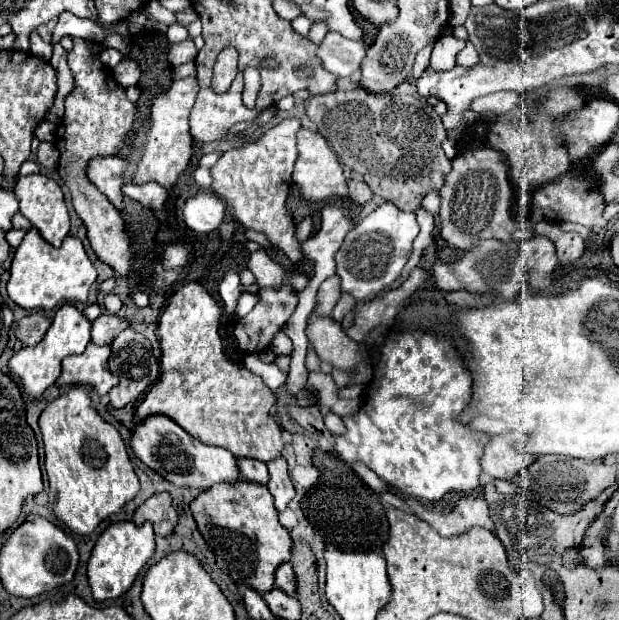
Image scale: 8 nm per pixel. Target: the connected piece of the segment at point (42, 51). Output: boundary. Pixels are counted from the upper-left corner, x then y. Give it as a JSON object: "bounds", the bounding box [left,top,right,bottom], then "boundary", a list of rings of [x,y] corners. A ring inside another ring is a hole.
{"bounds":[30,29,52,61],"boundary":[[[35,29],[30,35],[30,51],[33,55],[49,61],[52,56],[52,45],[45,43]]]}

